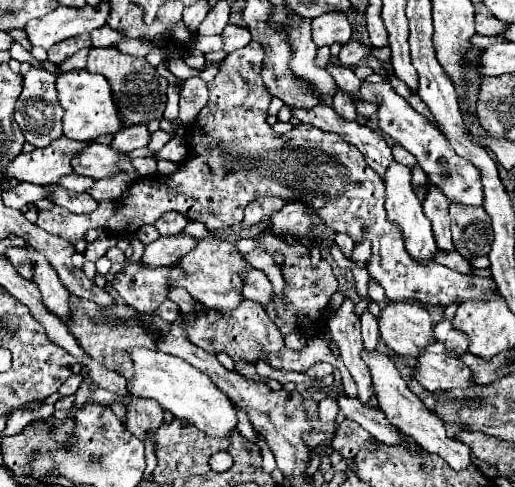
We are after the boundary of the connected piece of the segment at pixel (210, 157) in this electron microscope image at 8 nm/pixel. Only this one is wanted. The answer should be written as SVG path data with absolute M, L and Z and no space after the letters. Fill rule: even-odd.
M249 42L245 48L231 52L219 64L217 78L207 84L209 102L191 126L195 130L191 130L189 146L195 156L189 156L175 174L135 180L117 212L113 200L101 200L99 210L91 214L73 214L55 206L53 210L38 211L37 226L74 245L74 240L81 240L91 228L105 226L113 234L123 236L145 224L155 224L163 214L175 210L189 220L203 222L209 230L225 230L243 220L243 208L255 196L277 196L283 200L295 196L309 200L311 208L325 218L331 230L347 232L353 242L363 238L371 240L375 256L371 256L367 270L385 288L391 302L413 300L429 306L449 306L453 302L485 300L495 288L491 278L461 274L435 262L421 264L407 254L401 228L387 218L383 208L385 184L355 146L347 144L335 132L325 132L309 124L293 126L287 134L275 134L265 122L273 96L261 80L261 66L263 48L257 42ZM225 146L237 146L237 150L227 152Z

